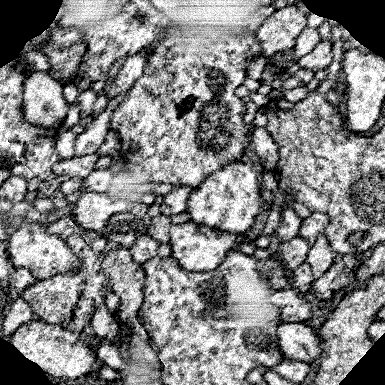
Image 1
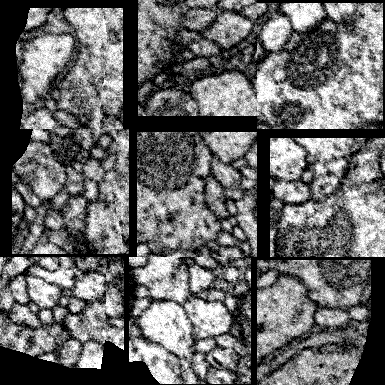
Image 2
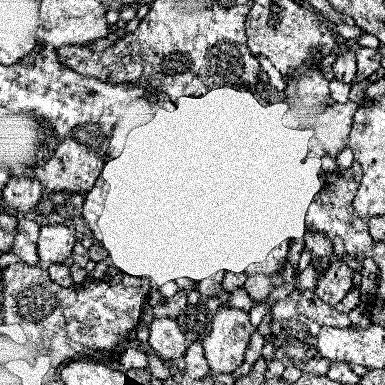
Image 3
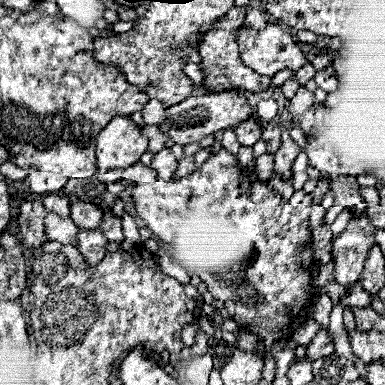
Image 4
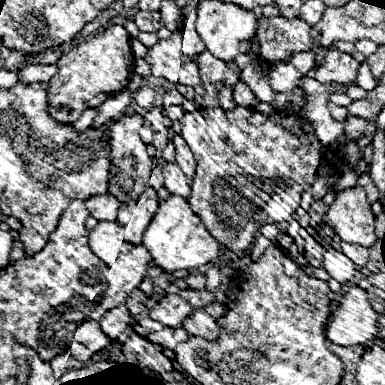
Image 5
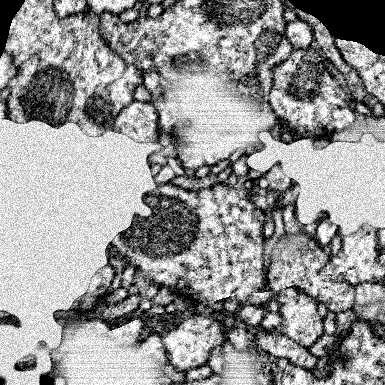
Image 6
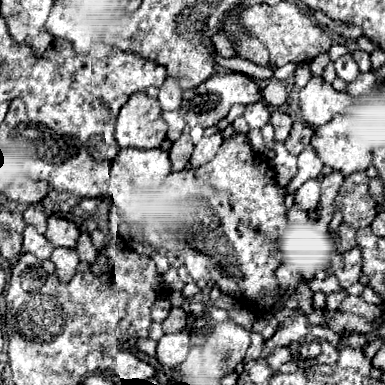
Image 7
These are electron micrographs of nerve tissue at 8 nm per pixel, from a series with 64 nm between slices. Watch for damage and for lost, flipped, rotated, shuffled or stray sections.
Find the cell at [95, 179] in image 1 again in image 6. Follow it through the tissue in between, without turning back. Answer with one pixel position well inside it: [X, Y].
[241, 168]

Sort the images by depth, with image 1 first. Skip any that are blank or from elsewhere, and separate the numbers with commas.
1, 4, 7, 5, 2, 3, 6

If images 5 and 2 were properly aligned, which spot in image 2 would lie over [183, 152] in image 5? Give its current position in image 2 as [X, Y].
[217, 203]

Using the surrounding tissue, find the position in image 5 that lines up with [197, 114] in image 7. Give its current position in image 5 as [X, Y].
[133, 178]

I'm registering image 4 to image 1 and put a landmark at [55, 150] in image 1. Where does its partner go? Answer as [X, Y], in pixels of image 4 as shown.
[303, 128]

